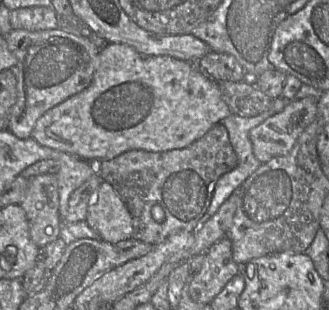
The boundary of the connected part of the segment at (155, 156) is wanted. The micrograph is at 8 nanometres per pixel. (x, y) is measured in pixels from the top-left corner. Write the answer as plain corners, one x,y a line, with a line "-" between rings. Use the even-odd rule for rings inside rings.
218,123
186,148
164,152
130,150
111,160
98,162
96,168
97,174
114,188
128,208
133,226
131,238
154,246
179,231
195,232
199,227
200,219
210,206
218,179
236,168
237,164
238,158
231,145
228,130
222,123
-
155,204
159,204
165,211
166,216
162,223
152,218
151,209

